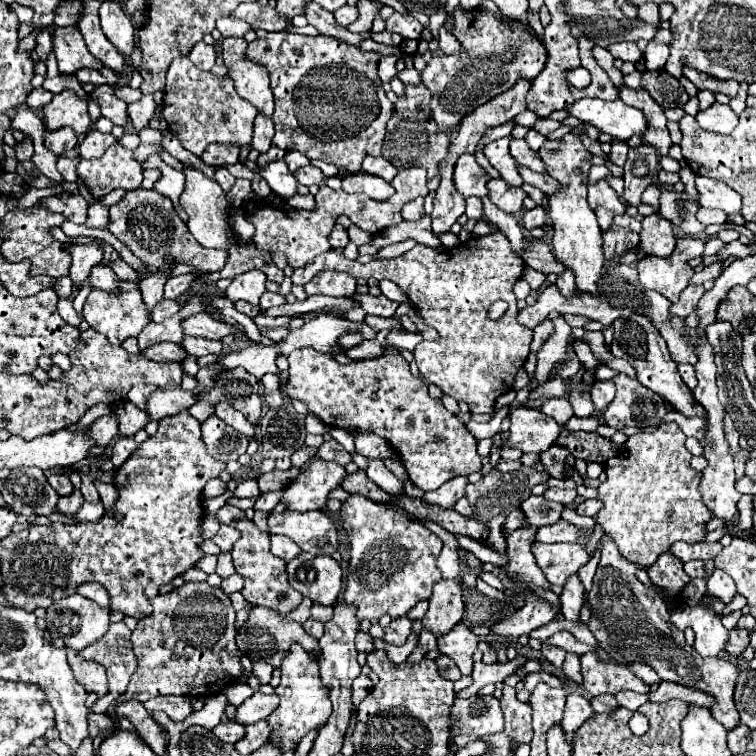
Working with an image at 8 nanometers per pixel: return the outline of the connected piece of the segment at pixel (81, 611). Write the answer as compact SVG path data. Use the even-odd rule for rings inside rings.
M74 593L46 609L46 629L52 639L62 639L66 647L84 649L98 641L110 625L110 611Z

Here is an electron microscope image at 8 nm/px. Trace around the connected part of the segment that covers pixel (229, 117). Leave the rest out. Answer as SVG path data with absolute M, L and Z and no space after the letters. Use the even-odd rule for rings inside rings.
M178 57L166 73L162 115L182 145L200 157L210 143L236 145L240 149L248 147L252 143L252 125L258 111L236 93L230 77L216 77L210 71L200 71L188 57Z

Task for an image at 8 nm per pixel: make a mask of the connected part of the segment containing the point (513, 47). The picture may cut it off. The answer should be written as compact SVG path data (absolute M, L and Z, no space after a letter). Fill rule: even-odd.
M456 7L456 11L454 11L454 35L462 43L462 53L444 55L438 49L432 53L432 61L422 71L422 83L432 93L430 109L432 109L432 117L436 121L440 133L454 131L468 113L472 113L476 107L490 101L498 93L504 93L504 89L510 89L520 77L528 77L532 81L536 77L536 73L540 73L540 69L544 69L544 45L542 45L540 37L530 35L522 25L514 23L514 27L510 27L506 23L500 23L494 15L482 13L480 9L462 11L460 7Z

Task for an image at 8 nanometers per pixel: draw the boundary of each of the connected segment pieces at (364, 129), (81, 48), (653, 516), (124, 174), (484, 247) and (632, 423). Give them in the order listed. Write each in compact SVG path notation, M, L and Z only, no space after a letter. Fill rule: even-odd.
M268 33L264 39L248 43L244 59L262 65L270 75L270 87L274 93L274 115L276 135L272 139L274 147L284 151L300 151L310 161L320 159L336 167L344 167L348 173L362 169L366 155L378 157L384 145L386 123L394 113L394 103L386 97L382 83L378 79L376 67L380 61L378 53L362 51L354 45L344 45L332 37L324 35L294 35L294 33Z
M56 27L56 31L54 31L54 53L58 59L58 69L64 75L70 75L82 67L92 67L92 69L104 67L86 49L86 43L84 43L78 27Z
M662 423L654 433L630 435L622 447L622 453L606 461L608 479L598 487L598 499L604 503L604 507L598 511L596 521L606 533L610 533L620 553L632 563L638 563L644 567L654 565L658 555L666 553L674 541L696 543L696 541L702 541L706 535L704 523L712 519L712 513L708 513L706 505L700 501L700 493L698 493L700 473L690 467L692 455L684 447L684 441L686 441L686 435L676 423L670 423L670 425Z
M114 143L108 147L108 151L98 157L98 159L82 159L80 165L78 165L78 175L86 181L86 187L88 191L100 199L102 195L110 193L112 189L124 189L124 191L132 191L132 189L138 189L140 183L142 183L142 165L134 159L134 153L130 149L124 149L120 143Z
M496 231L484 237L470 237L442 253L418 243L400 257L374 259L366 265L330 249L312 263L294 269L292 281L306 285L326 269L344 271L356 279L390 279L400 285L410 301L422 309L426 323L440 335L436 341L422 341L414 349L418 369L446 395L456 401L466 401L472 413L494 413L496 397L514 387L514 377L530 353L532 329L518 323L517 298L512 293L512 285L522 277L524 263L518 263L504 233ZM498 299L508 301L508 309L500 319L492 321L488 319L488 307Z
M618 373L614 379L616 383L616 397L604 411L604 419L610 427L622 429L622 427L656 427L662 423L662 417L666 415L668 407L664 399L644 385L640 381Z

